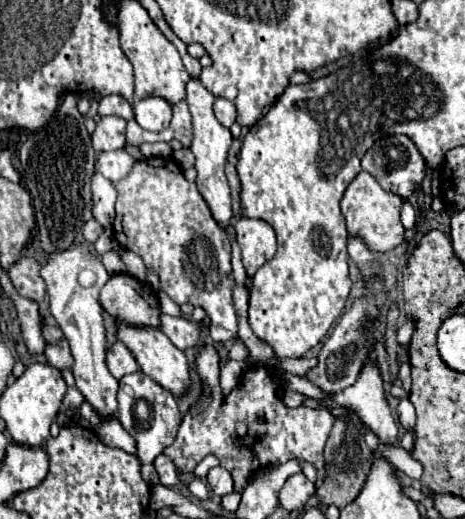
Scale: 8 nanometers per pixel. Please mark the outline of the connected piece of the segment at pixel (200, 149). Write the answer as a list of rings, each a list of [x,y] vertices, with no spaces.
[[[190,78],[188,86],[186,86],[186,102],[190,106],[190,114],[192,114],[192,128],[194,128],[194,138],[190,144],[190,150],[196,156],[196,170],[198,170],[198,178],[196,184],[204,196],[204,200],[208,202],[216,222],[226,228],[232,220],[232,208],[230,208],[230,188],[228,188],[228,180],[224,174],[224,164],[226,164],[226,152],[232,144],[232,134],[228,128],[224,128],[214,112],[212,112],[212,104],[214,104],[214,94],[208,92],[204,88],[204,84],[200,84],[198,78]]]

